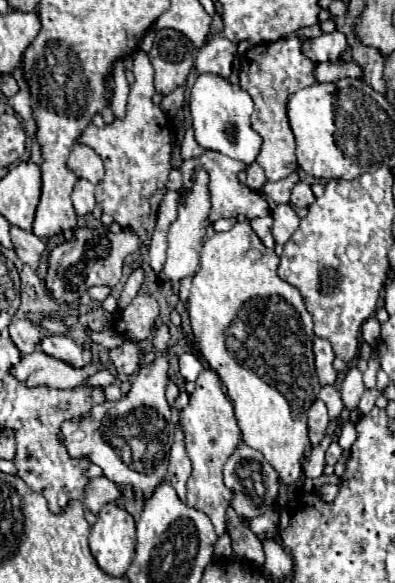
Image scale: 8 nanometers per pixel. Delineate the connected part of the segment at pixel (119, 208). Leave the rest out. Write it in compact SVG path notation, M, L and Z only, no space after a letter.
M139 51L135 55L133 75L135 75L135 83L129 87L131 91L127 97L125 117L113 119L113 123L105 125L105 127L95 127L93 123L89 123L87 129L81 133L81 137L77 139L77 143L83 143L83 145L95 149L95 153L99 153L99 157L105 163L105 177L97 183L97 191L95 191L97 207L103 213L109 213L113 217L113 221L117 221L123 229L131 229L139 237L141 247L149 247L155 225L157 225L157 209L159 209L159 205L167 193L165 181L167 181L167 175L173 167L171 165L171 151L173 151L171 149L171 127L169 127L169 117L161 111L161 107L157 107L151 101L155 87L153 87L153 67L151 67L147 53Z

